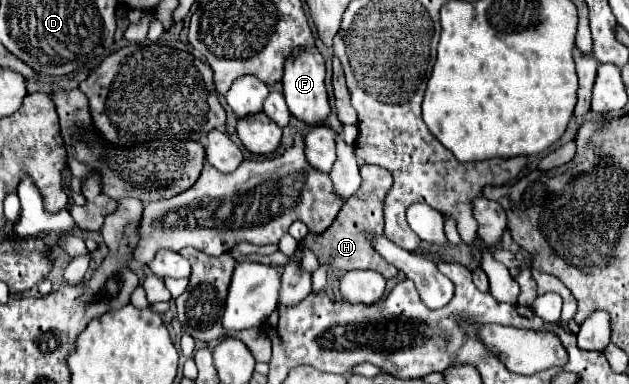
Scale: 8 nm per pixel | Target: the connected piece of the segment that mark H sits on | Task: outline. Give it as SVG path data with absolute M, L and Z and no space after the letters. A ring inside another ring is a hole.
M381 168L379 176L363 176L367 182L361 184L361 188L357 190L355 198L349 198L349 202L343 204L343 208L339 210L333 226L329 226L329 230L325 230L325 234L309 234L303 242L299 242L295 258L301 260L303 256L303 248L315 252L319 264L327 264L329 268L337 268L337 270L375 270L379 274L383 274L385 278L393 278L397 274L397 268L393 264L389 264L373 246L371 246L371 236L383 236L383 200L389 194L389 188L393 186L393 176L389 170Z

